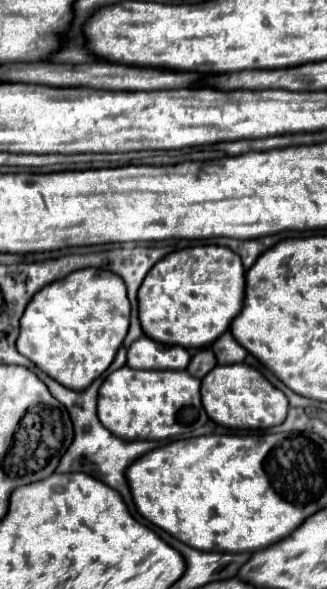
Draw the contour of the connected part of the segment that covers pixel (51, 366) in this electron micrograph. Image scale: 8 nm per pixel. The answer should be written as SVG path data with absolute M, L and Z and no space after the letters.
M95 267L79 269L69 273L63 281L45 285L27 303L21 317L21 333L17 337L17 351L31 359L41 371L73 391L83 391L97 379L113 361L129 329L129 299L127 287L119 275L111 271L99 271Z

